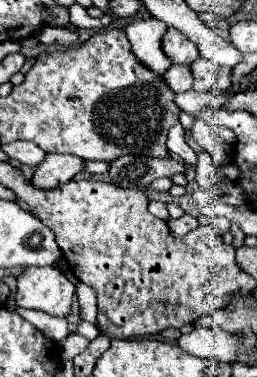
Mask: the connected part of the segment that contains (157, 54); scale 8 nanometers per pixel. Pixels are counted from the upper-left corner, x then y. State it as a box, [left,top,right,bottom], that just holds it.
[127,18,171,76]

